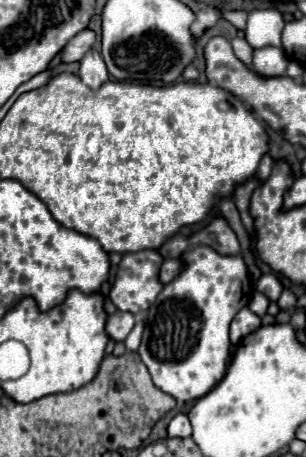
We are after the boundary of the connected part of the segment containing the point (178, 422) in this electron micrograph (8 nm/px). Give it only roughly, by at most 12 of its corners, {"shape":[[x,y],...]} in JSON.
{"shape":[[184,413],[168,425],[168,437],[190,437],[192,427]]}

